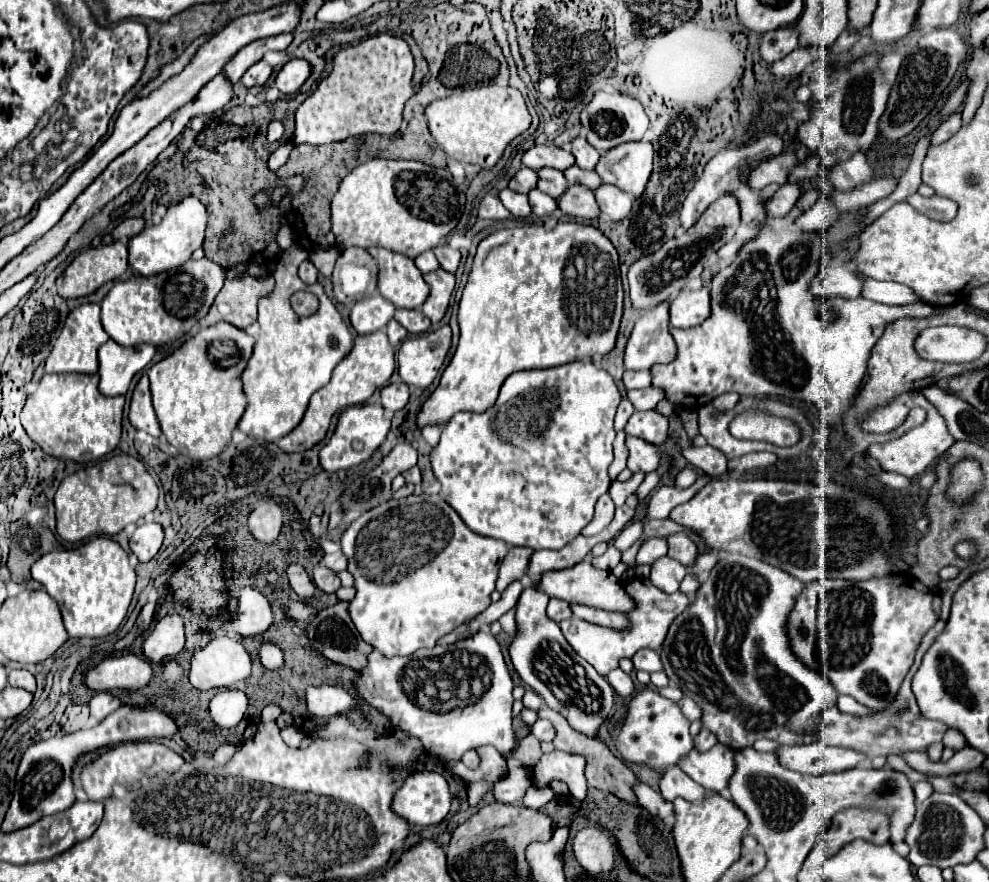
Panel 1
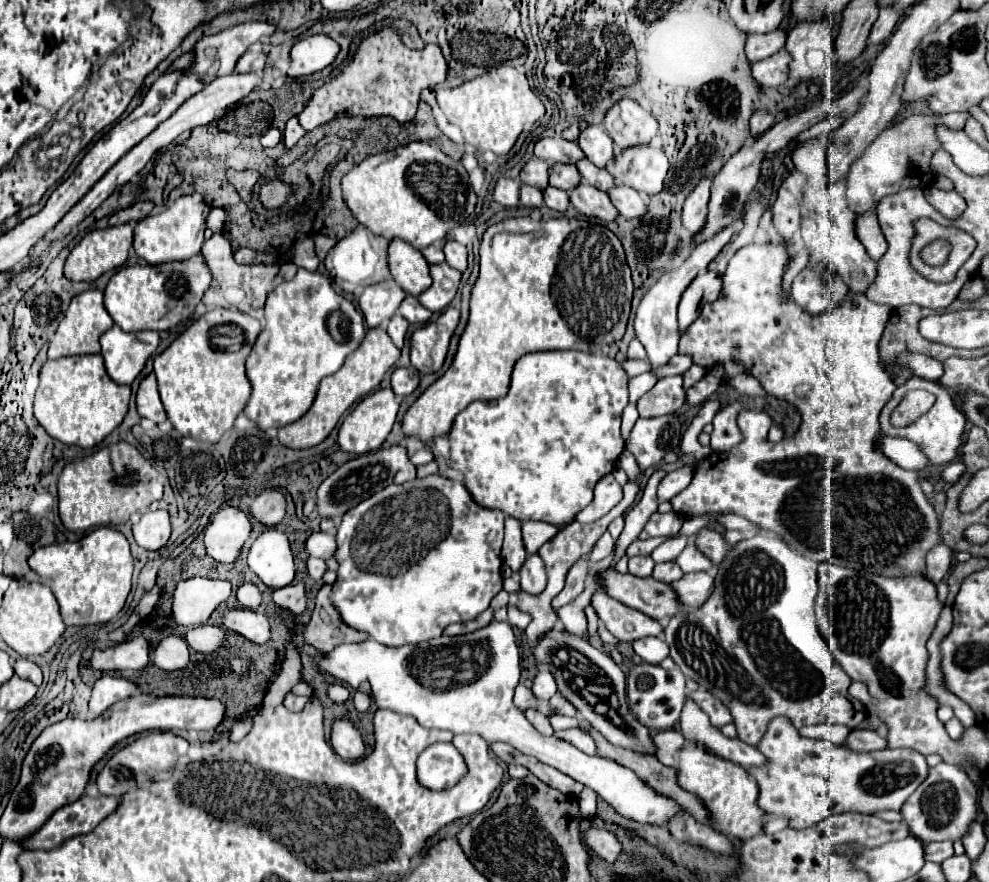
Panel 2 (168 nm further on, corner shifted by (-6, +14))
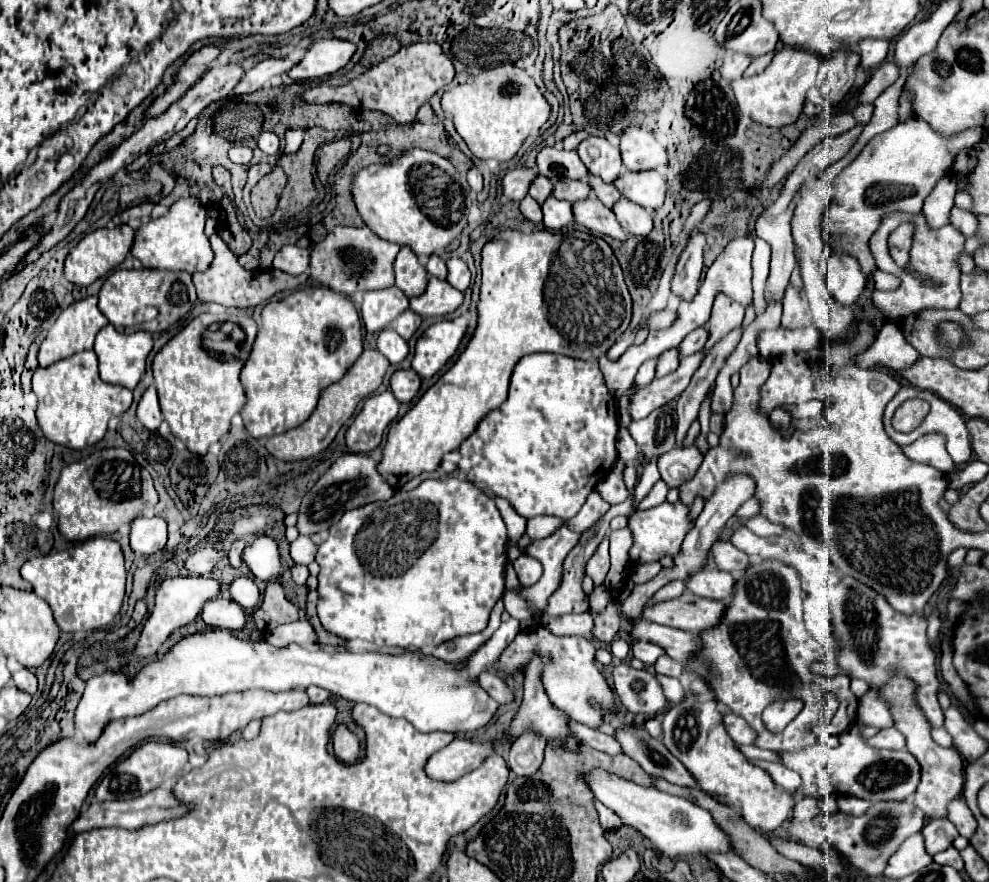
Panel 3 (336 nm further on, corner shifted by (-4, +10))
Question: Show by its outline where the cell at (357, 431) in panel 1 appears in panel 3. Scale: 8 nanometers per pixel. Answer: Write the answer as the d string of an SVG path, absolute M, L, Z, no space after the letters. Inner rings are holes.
M390 390L370 396L346 432L346 446L358 454L368 454L378 448L388 422L398 416L398 408L400 402Z

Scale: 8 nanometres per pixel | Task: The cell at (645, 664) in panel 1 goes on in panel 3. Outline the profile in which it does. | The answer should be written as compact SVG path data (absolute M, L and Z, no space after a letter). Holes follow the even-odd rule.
M644 640L632 644L632 656L638 658L644 666L652 666L662 654L664 654L664 648L660 648L658 644L644 642Z

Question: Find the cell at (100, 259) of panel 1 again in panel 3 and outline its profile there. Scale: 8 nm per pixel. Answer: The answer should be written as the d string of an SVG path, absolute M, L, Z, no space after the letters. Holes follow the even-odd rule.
M126 224L116 226L116 228L100 228L94 230L90 234L86 234L68 254L66 264L64 264L64 274L72 284L78 286L90 286L94 280L98 280L100 276L106 276L108 272L112 272L116 266L122 264L122 260L126 258L126 254L130 252L134 240L134 230Z

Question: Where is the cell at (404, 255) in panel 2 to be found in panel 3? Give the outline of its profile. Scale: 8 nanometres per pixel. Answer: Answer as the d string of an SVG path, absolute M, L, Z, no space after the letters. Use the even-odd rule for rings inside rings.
M404 246L394 262L394 272L396 272L396 286L408 296L420 296L426 290L428 284L428 272L426 268L418 262L416 254Z

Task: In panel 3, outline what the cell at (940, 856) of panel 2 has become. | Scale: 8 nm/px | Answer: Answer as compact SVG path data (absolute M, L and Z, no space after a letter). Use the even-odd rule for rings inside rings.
M946 818L930 820L930 822L922 828L922 834L924 834L924 838L926 838L928 854L936 854L936 852L948 848L948 846L958 838L956 826L954 826L950 820L946 820Z

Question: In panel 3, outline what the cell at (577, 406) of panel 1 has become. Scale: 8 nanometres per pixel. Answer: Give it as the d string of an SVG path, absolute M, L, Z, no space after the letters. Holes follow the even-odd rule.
M528 354L514 368L514 374L512 374L512 380L510 380L510 392L508 392L506 402L500 408L496 408L496 412L490 412L480 422L480 428L476 428L476 432L468 440L464 440L464 444L460 446L462 460L460 460L458 468L468 472L468 480L470 482L486 482L486 486L490 490L490 496L496 494L496 496L508 498L510 504L516 508L516 512L526 516L526 518L548 514L548 516L556 516L556 518L568 520L568 518L576 516L576 512L582 508L588 492L602 480L602 476L612 470L614 460L618 458L618 452L616 452L616 434L618 434L616 400L608 392L608 388L604 384L604 376L600 376L600 368L598 368L596 362L582 362L582 360L572 360L568 356L556 356L556 354Z

